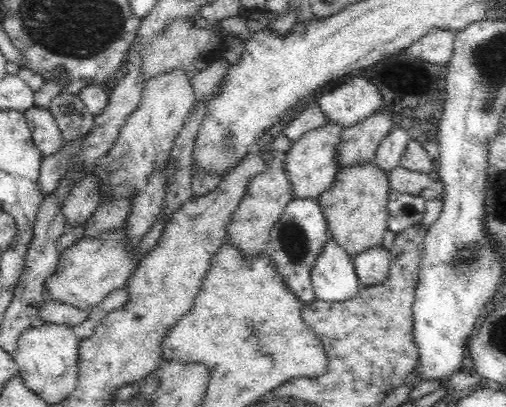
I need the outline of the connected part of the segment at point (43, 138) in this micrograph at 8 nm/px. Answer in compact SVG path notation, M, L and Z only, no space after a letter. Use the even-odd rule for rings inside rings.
M32 106L24 113L27 119L30 133L36 148L40 150L40 155L47 158L55 154L64 144L62 132L52 116L49 108Z

